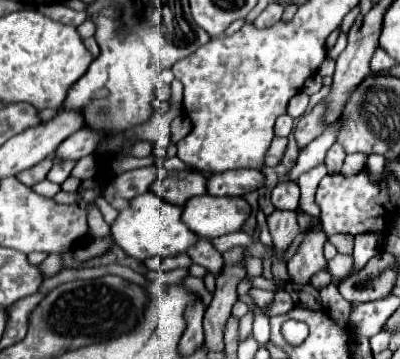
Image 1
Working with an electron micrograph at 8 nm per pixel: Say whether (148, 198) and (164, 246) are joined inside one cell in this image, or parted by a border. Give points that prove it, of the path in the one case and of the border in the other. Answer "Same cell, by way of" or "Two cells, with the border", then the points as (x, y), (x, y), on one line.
Same cell, by way of (160, 243)

